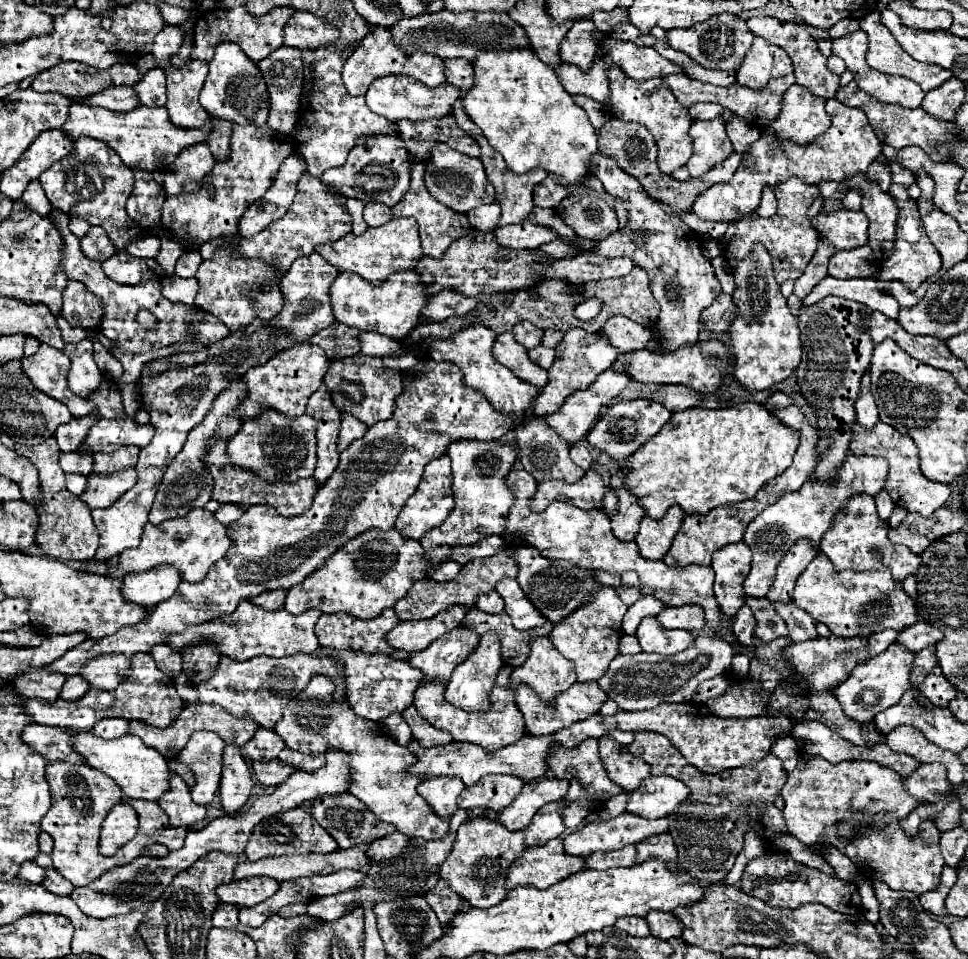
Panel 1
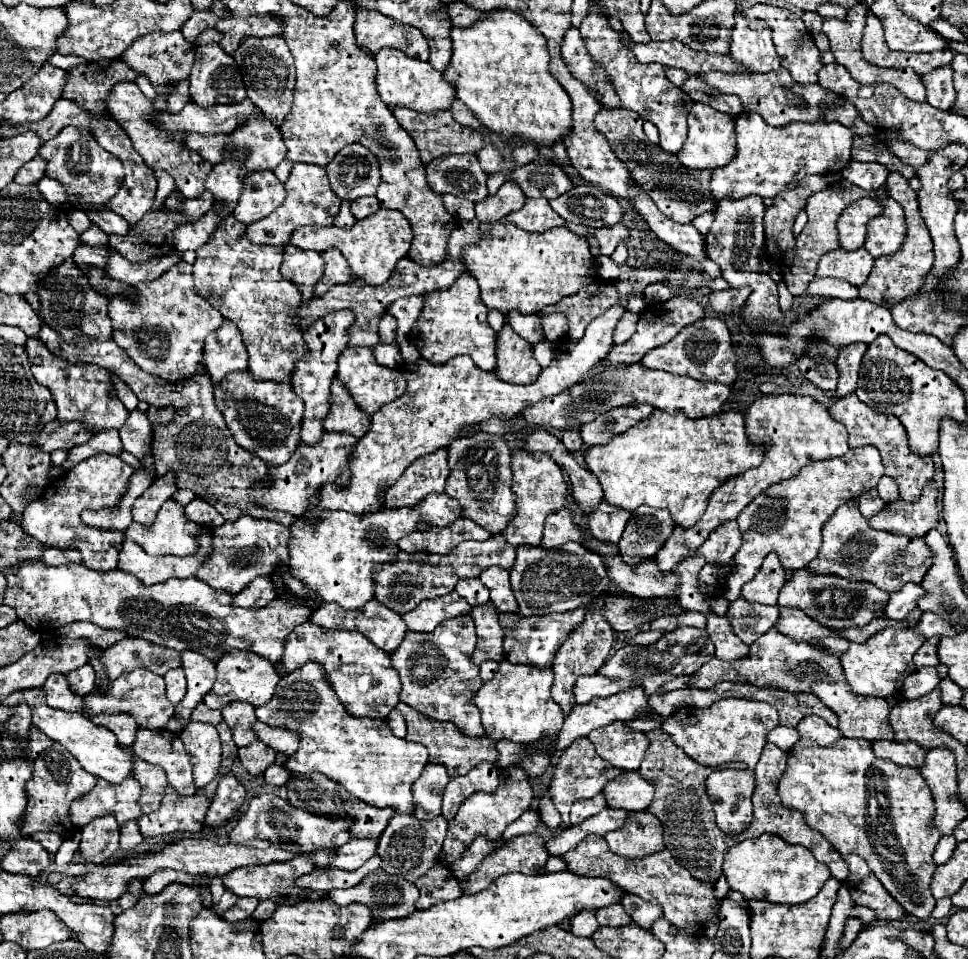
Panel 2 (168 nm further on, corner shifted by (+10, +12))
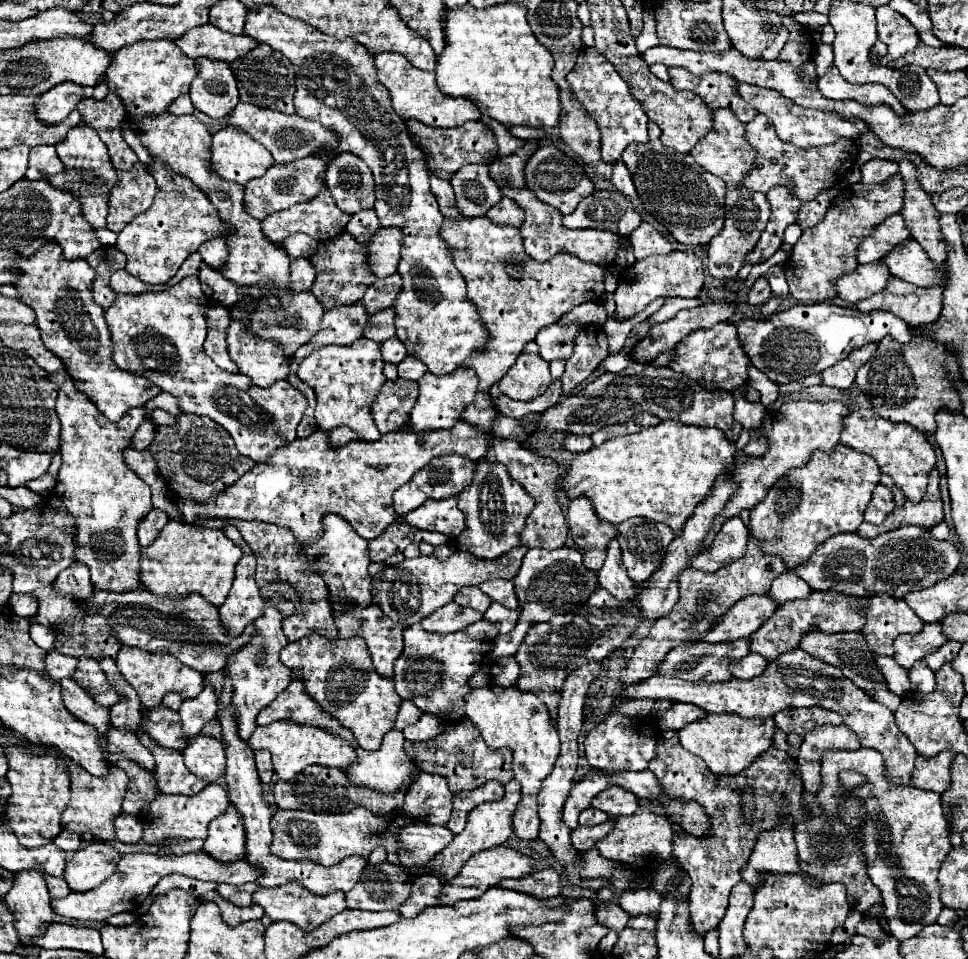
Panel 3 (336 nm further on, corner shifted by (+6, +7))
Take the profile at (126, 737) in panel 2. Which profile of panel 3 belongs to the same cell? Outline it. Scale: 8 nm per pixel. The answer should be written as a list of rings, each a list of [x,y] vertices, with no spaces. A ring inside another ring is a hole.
[[[115,727],[109,729],[109,733],[107,733],[107,751],[109,753],[121,753],[127,759],[135,761],[139,767],[143,767],[145,771],[155,773],[155,759],[151,755],[151,751],[147,751],[139,743],[137,735],[135,733],[131,735],[131,731],[127,731],[127,729],[115,729]]]

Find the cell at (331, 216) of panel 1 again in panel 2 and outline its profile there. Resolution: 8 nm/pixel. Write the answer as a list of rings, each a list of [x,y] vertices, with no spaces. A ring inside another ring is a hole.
[[[295,164],[291,170],[289,180],[285,182],[287,198],[285,202],[273,210],[263,220],[257,220],[247,226],[247,240],[257,244],[275,244],[275,246],[287,246],[291,240],[291,234],[299,226],[329,226],[333,224],[333,218],[339,212],[341,200],[335,198],[335,192],[329,186],[325,168],[317,164]]]

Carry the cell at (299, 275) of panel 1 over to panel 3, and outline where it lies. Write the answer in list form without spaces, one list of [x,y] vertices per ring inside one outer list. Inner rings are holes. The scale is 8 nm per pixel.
[[[293,259],[291,261],[291,275],[289,275],[289,291],[311,291],[311,285],[315,281],[315,267],[309,263],[309,259]]]

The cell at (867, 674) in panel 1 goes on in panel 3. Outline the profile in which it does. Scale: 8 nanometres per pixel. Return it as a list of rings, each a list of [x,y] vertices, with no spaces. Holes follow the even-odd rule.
[[[925,623],[923,629],[915,635],[899,635],[893,643],[895,647],[895,661],[909,669],[915,661],[927,657],[929,653],[937,651],[943,643],[947,641],[947,637],[941,631],[941,623]]]

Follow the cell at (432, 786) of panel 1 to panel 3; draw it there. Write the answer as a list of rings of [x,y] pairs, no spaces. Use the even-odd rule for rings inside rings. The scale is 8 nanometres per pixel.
[[[423,775],[411,783],[405,793],[403,811],[411,817],[421,817],[431,825],[445,825],[453,809],[453,793],[447,781],[439,775]]]

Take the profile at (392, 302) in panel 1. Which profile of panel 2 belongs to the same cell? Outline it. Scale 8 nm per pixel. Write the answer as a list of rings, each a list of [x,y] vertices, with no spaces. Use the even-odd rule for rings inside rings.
[[[383,314],[383,318],[379,320],[379,336],[381,336],[381,342],[393,342],[395,340],[395,332],[397,332],[395,318],[391,318],[391,314]]]

